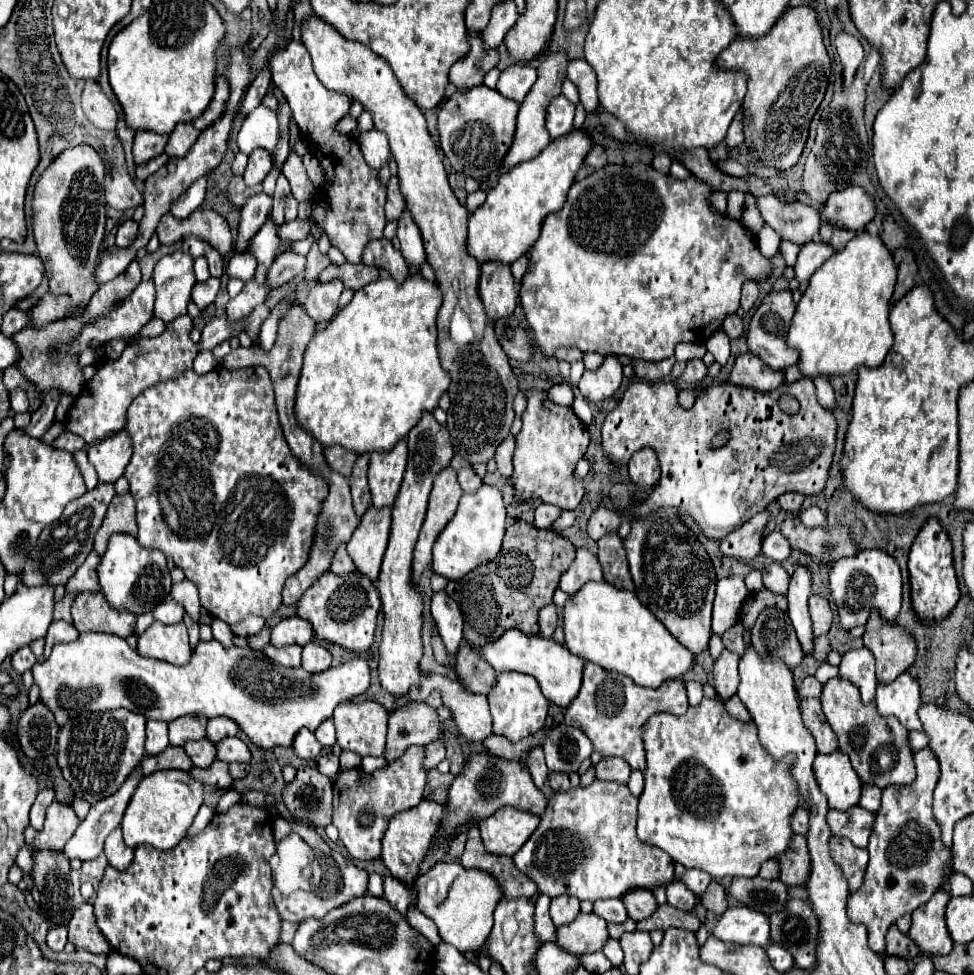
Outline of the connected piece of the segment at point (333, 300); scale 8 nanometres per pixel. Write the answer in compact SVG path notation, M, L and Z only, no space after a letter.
M333 279L329 283L317 283L309 289L309 295L303 303L303 309L313 321L329 321L337 307L339 307L339 295L343 291L343 281Z

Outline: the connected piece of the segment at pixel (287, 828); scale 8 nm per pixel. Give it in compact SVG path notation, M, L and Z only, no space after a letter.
M275 817L275 823L273 823L273 833L275 833L275 841L283 841L285 837L289 837L291 833L299 833L299 837L313 849L315 857L311 859L311 877L307 879L307 889L299 889L299 891L293 891L289 895L283 895L279 893L277 887L273 887L273 901L277 905L277 911L281 915L283 921L291 921L291 923L301 923L309 917L315 917L315 919L321 919L325 917L331 909L335 907L341 907L345 903L349 903L351 899L355 897L363 897L367 893L367 881L369 881L369 875L367 871L359 869L351 859L343 857L335 847L331 847L329 843L325 843L321 839L321 835L315 831L315 827L311 827L309 823L293 823L295 831L291 829L291 823L283 817Z

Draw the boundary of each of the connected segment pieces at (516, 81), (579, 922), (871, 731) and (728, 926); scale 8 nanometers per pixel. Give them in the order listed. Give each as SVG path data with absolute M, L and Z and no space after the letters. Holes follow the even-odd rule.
M515 63L515 65L509 65L507 69L501 71L501 75L497 79L497 91L503 97L521 103L525 99L525 95L529 93L529 89L533 87L535 79L537 79L535 67Z
M579 913L573 923L557 929L557 945L577 955L601 951L607 939L607 921L595 913Z
M835 677L823 685L821 705L831 729L837 733L839 749L849 755L853 769L859 779L867 785L877 785L881 789L889 785L911 785L915 781L913 751L909 747L909 731L899 723L899 719L883 717L875 711L875 701L861 703L859 687L855 683ZM857 731L857 739L851 733ZM887 749L887 751L885 751Z
M743 905L729 907L715 925L713 937L737 945L755 943L761 947L769 947L771 937L769 937L767 919L769 919L767 915L759 911L751 911L749 907Z

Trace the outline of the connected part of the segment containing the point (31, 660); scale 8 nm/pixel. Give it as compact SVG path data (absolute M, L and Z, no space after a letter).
M21 647L19 651L15 651L15 655L11 655L11 663L13 663L13 669L19 675L23 675L37 663L37 657L33 655L33 651L29 647Z

